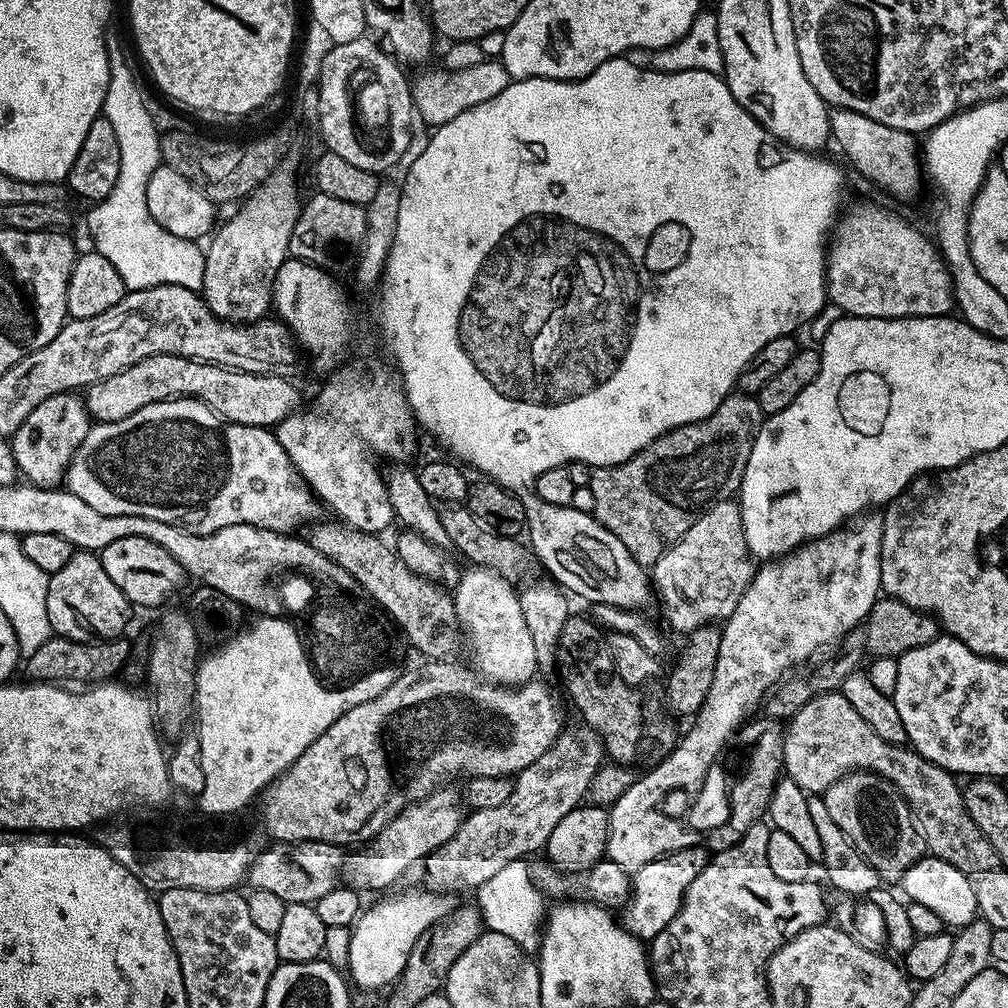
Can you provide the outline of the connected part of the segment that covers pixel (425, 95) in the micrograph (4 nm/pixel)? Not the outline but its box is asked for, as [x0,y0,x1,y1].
[412,58,509,126]

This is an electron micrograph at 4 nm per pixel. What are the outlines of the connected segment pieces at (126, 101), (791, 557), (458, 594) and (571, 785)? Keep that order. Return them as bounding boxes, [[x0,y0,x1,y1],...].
[[88,47,205,292],[607,510,883,874],[454,566,537,686],[423,727,606,893]]

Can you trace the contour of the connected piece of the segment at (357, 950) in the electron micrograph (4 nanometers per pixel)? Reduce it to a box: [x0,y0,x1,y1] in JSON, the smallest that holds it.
[346,891,453,992]

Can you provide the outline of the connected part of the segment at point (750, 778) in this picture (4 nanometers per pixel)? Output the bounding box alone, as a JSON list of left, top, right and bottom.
[707,720,784,852]

